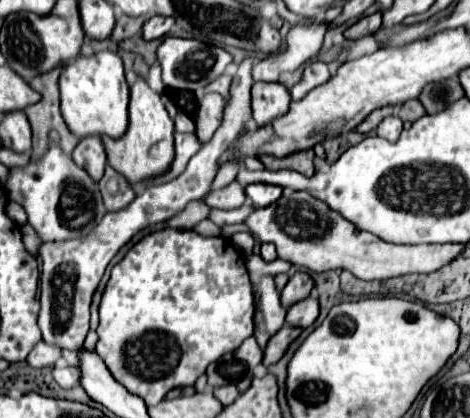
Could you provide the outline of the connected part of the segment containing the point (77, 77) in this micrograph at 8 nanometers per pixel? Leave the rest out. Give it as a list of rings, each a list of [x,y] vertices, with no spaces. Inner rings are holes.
[[[101,50],[93,56],[77,56],[65,64],[61,78],[61,114],[69,124],[75,136],[123,136],[127,130],[127,104],[129,104],[129,86],[123,74],[123,62],[115,52]]]

